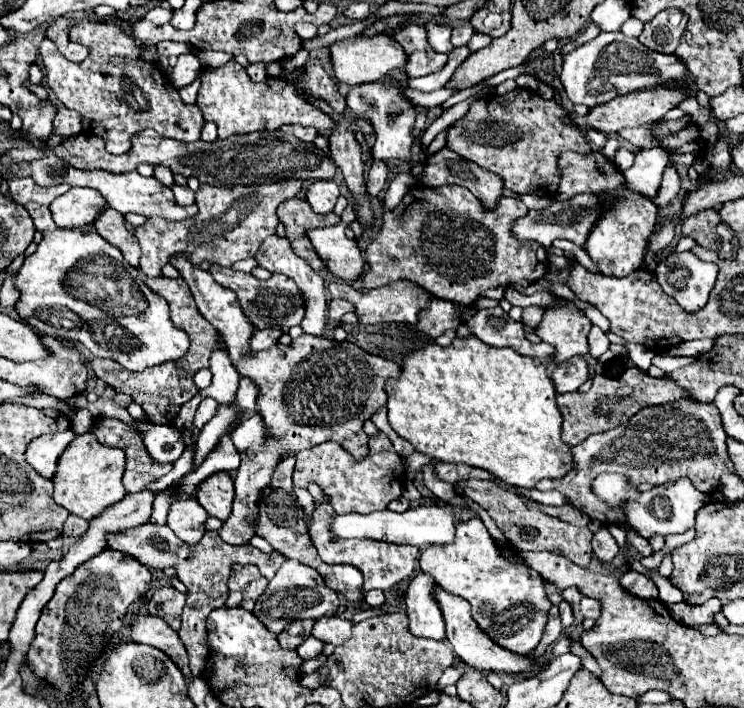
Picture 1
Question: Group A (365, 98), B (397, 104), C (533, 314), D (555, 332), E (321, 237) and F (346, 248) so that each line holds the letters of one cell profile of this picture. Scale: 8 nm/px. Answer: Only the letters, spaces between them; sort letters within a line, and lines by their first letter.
A B
C
D
E F

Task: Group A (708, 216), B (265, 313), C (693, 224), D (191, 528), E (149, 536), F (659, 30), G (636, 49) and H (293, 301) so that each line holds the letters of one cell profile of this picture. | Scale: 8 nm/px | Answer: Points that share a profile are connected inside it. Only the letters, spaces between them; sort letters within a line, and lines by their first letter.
A C
B H
D
E
F
G

